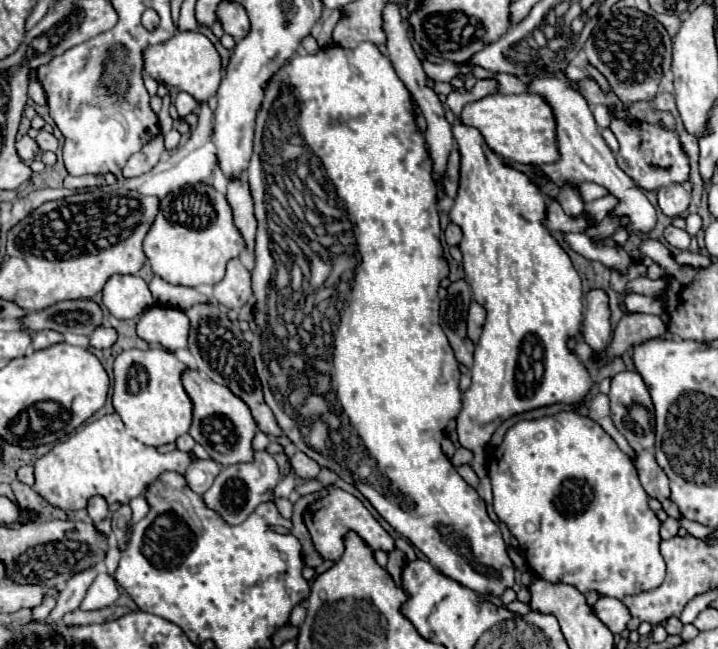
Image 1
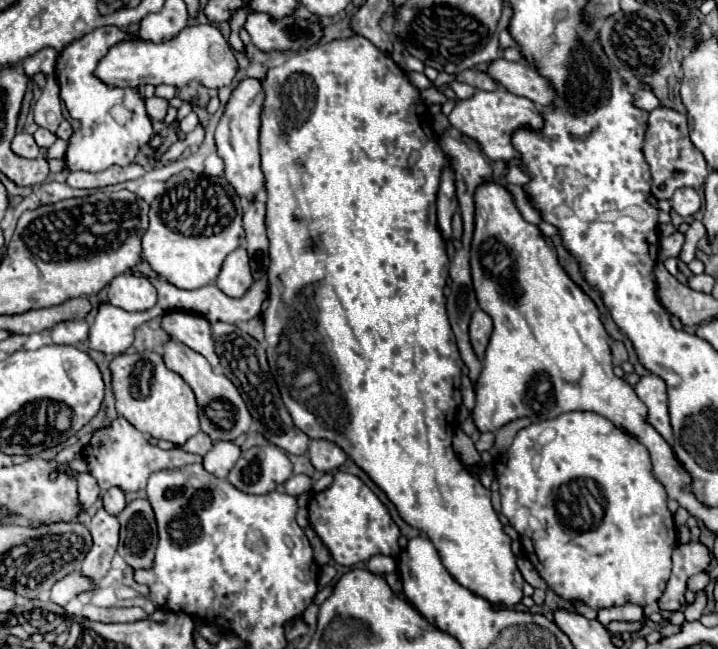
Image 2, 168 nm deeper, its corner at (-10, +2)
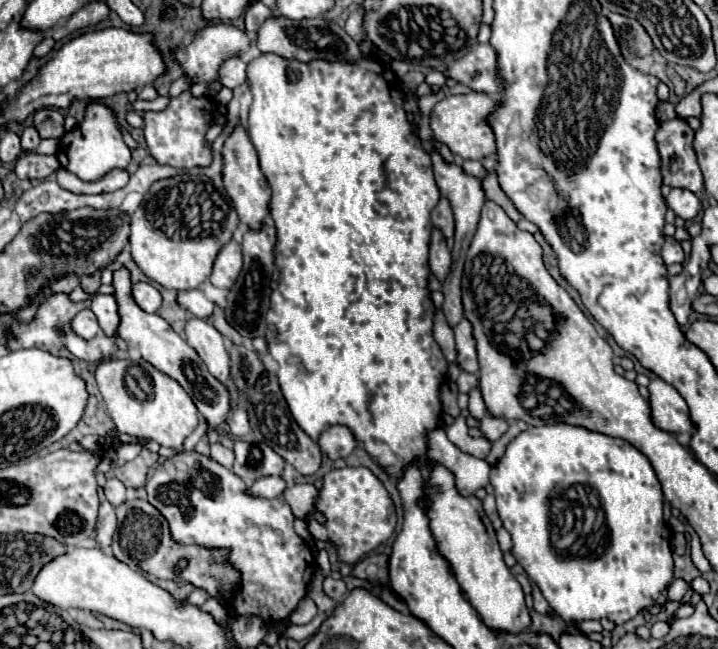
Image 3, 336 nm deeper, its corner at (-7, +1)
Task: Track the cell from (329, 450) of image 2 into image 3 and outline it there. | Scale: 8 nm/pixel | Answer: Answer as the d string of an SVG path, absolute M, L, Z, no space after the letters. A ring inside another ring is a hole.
M335 424L321 434L319 446L321 446L323 454L337 460L337 458L347 458L353 452L353 448L357 446L357 440L347 426Z

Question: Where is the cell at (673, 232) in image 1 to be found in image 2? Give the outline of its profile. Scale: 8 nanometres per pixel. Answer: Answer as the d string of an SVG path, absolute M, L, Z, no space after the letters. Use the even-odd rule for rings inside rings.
M680 231L672 233L670 237L664 237L664 239L660 239L658 259L660 259L660 261L664 261L666 257L676 257L676 255L680 253L682 245L684 245L684 235L682 235Z

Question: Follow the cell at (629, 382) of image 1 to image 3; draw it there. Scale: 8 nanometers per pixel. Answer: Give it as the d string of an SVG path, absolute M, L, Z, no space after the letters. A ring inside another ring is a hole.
M653 378L649 384L651 392L651 410L653 410L653 422L667 432L679 434L679 432L691 432L695 424L691 422L687 402L683 396L665 380Z

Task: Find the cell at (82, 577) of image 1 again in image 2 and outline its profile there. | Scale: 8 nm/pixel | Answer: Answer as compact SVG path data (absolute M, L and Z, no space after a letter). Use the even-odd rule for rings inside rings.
M100 509L90 519L88 529L94 537L94 545L80 567L80 575L88 577L96 583L96 581L104 579L104 575L110 569L110 561L112 561L116 547L118 547L120 523L114 515L108 515L104 509Z

